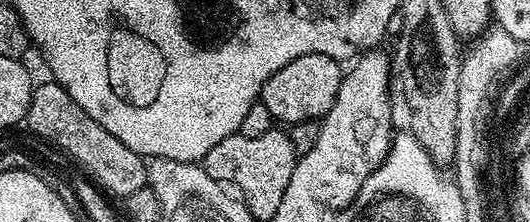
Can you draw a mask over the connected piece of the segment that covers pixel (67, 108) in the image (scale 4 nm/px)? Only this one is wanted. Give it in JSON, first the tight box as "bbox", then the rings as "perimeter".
{"bbox":[25,79,148,199],"perimeter":[[[54,79],[46,80],[40,85],[38,82],[31,90],[25,125],[28,125],[41,140],[55,145],[55,149],[59,151],[66,145],[91,145],[91,171],[103,182],[103,193],[112,198],[125,199],[133,195],[133,191],[148,188],[148,162],[129,147],[125,147],[125,143],[117,139],[117,135],[109,135],[109,131],[105,131],[105,127],[101,127],[97,119],[91,118],[81,109],[73,95],[65,91],[65,87],[58,85]]]}

